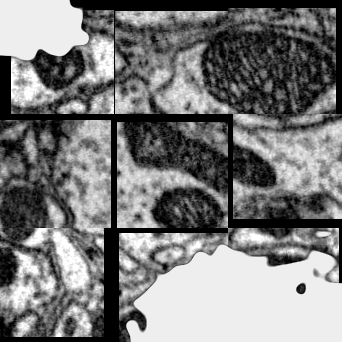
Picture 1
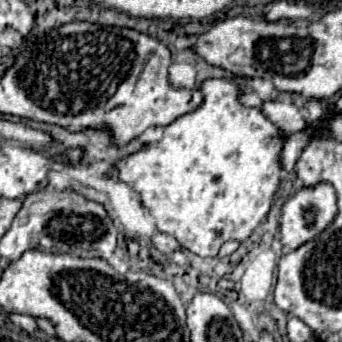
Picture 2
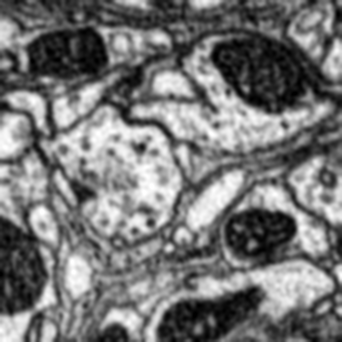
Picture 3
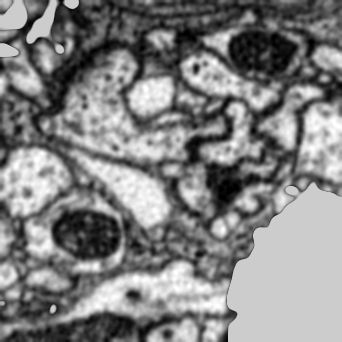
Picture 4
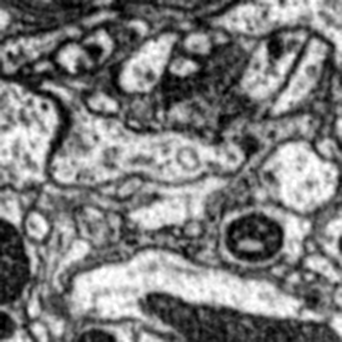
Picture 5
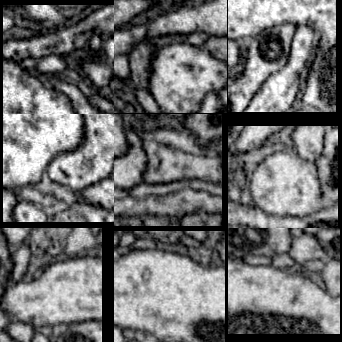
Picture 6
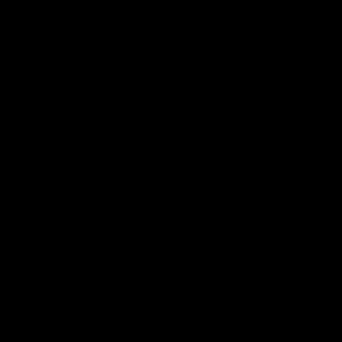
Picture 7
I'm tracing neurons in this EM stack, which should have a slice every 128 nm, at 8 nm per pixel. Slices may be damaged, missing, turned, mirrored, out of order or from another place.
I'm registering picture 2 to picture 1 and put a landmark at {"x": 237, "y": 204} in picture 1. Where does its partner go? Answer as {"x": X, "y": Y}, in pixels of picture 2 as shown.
{"x": 109, "y": 213}

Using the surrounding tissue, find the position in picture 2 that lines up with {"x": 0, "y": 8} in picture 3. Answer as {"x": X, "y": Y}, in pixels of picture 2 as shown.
{"x": 341, "y": 8}

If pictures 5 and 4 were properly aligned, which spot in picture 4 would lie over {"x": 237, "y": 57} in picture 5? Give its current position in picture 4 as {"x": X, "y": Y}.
{"x": 104, "y": 57}

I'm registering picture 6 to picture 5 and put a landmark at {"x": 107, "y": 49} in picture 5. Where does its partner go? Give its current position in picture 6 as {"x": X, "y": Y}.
{"x": 109, "y": 53}

